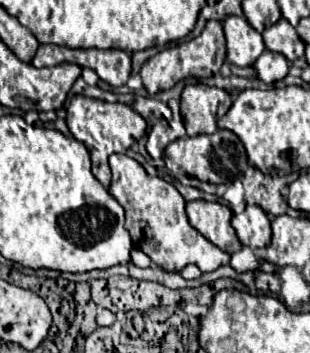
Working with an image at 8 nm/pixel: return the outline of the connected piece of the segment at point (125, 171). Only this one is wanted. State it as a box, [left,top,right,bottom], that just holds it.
[108,154,230,272]

